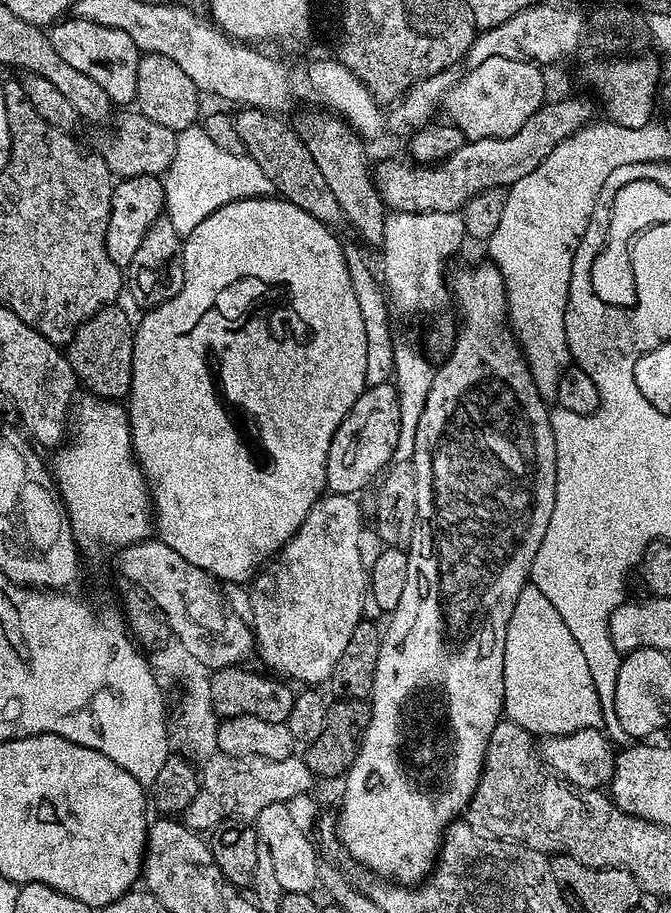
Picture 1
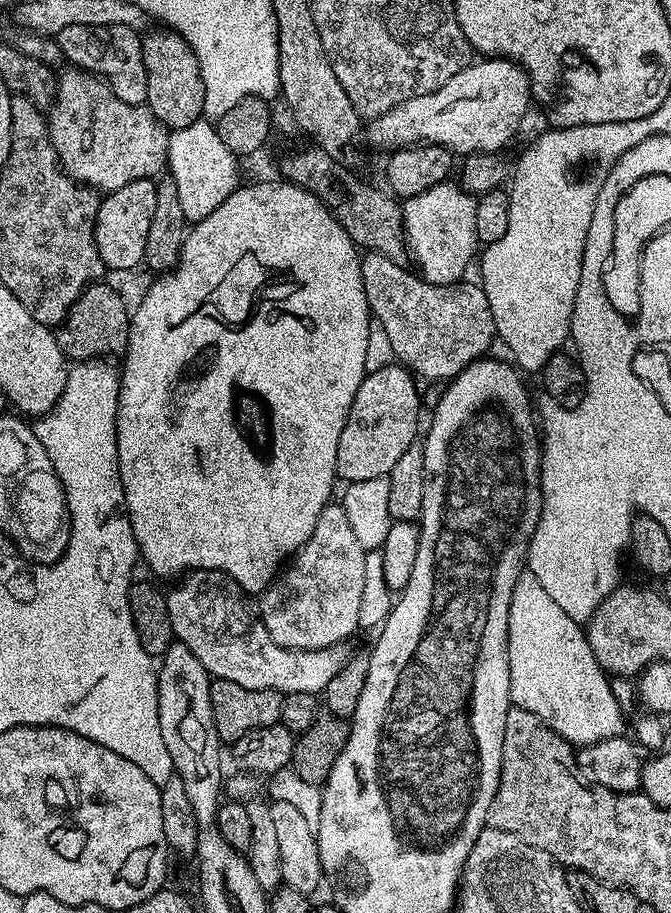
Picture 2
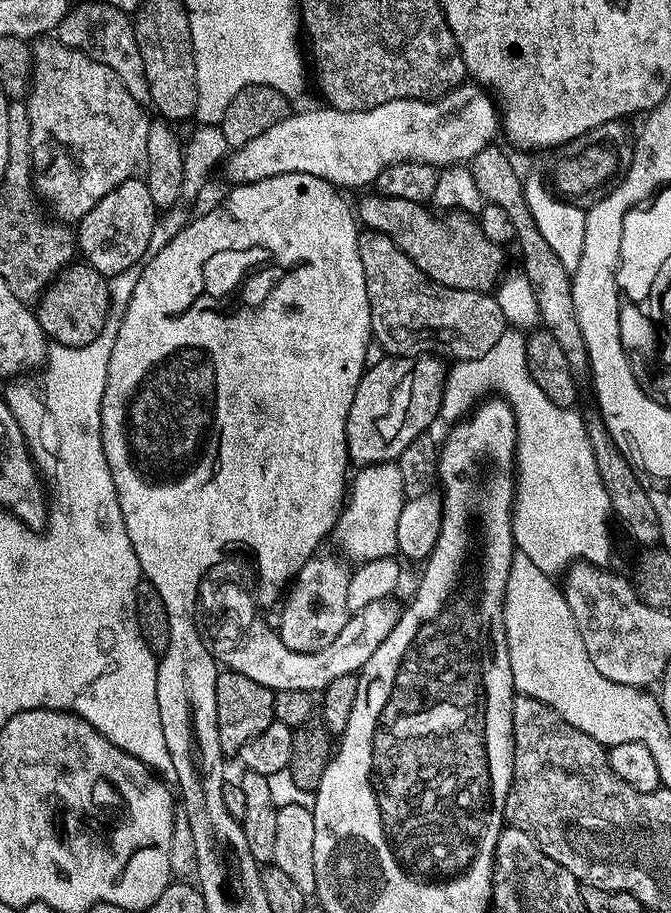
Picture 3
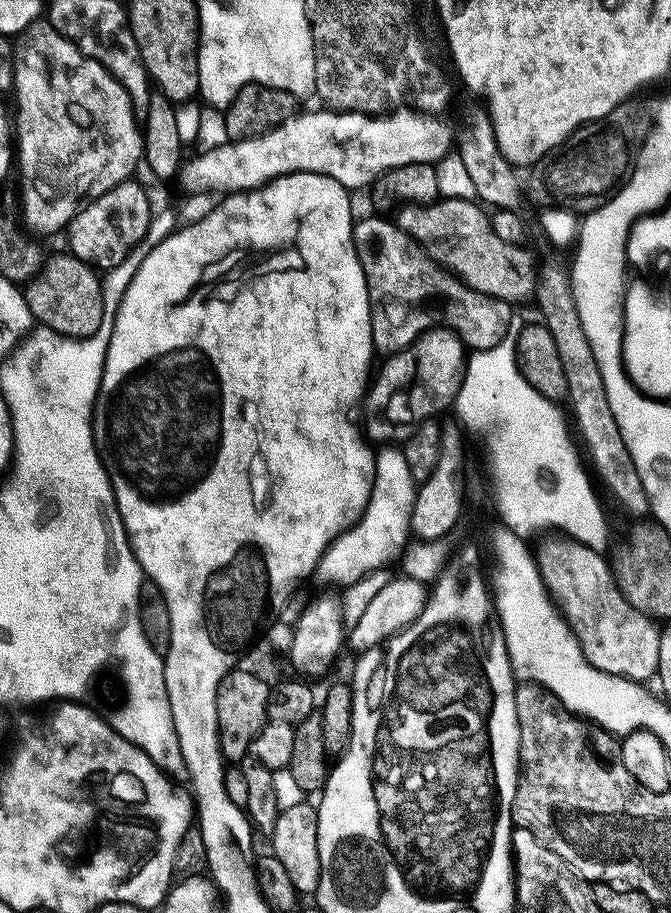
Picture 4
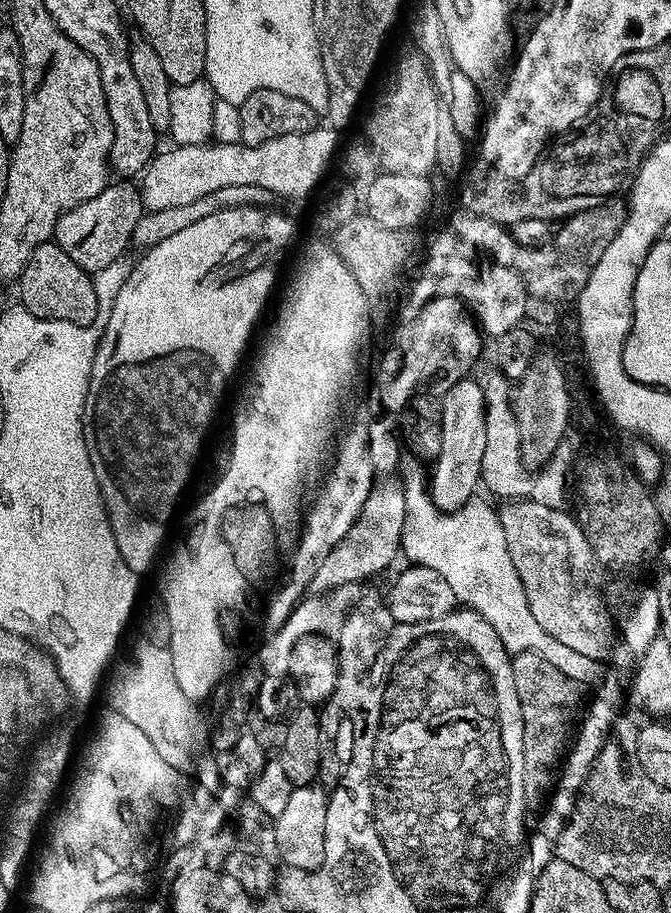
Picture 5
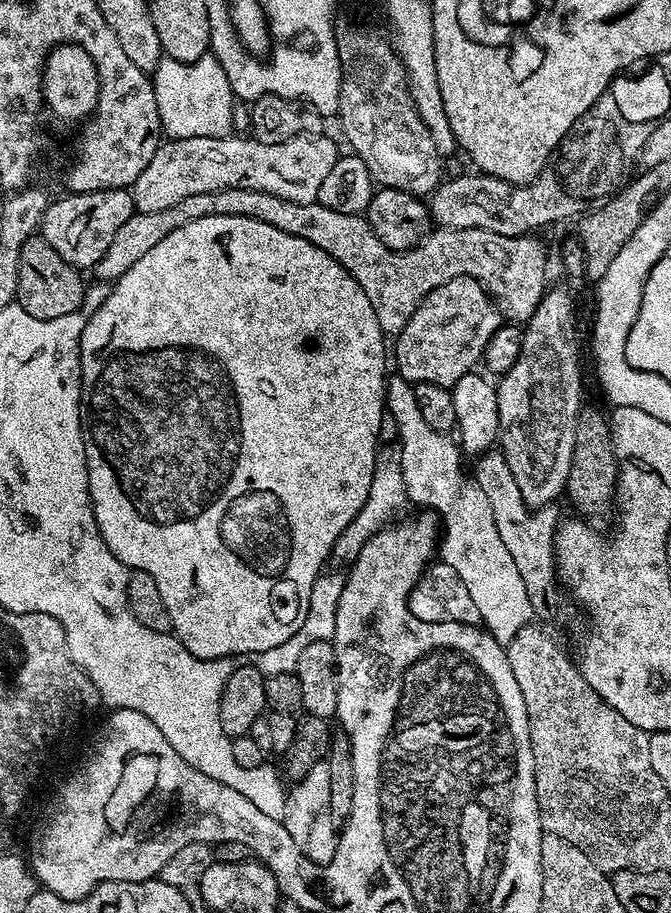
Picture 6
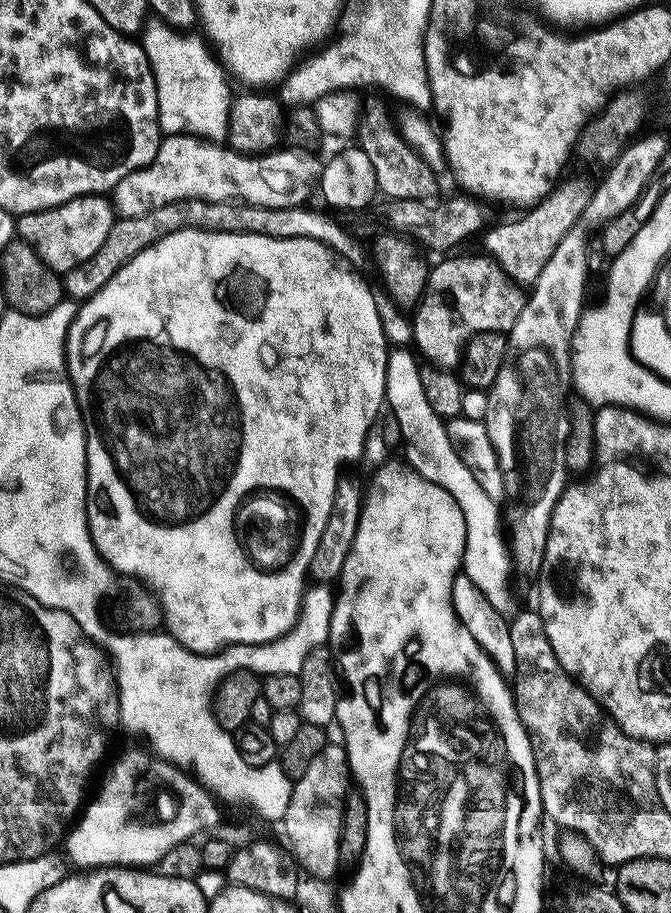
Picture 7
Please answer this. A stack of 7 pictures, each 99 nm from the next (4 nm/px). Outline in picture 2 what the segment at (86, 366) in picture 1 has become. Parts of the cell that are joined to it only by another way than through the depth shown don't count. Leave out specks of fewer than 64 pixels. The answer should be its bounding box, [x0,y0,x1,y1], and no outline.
[55,282,130,361]

